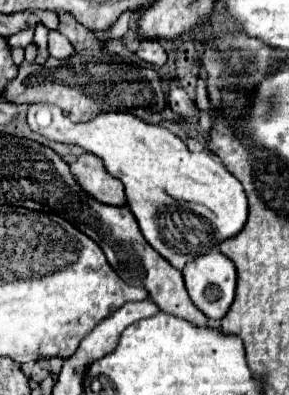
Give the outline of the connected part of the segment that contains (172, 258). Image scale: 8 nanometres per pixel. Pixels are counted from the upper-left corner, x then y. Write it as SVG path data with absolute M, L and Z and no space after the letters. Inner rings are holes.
M30 105L28 125L32 131L60 143L80 145L86 151L98 155L108 173L118 177L126 187L128 207L138 219L140 231L172 267L182 269L188 261L208 251L216 251L218 245L234 237L246 223L248 203L238 179L210 153L192 153L188 147L162 125L148 125L132 113L100 113L88 123L72 123L56 105Z

